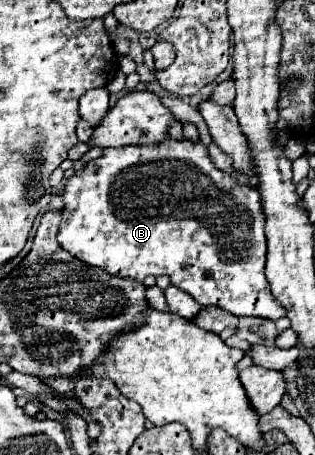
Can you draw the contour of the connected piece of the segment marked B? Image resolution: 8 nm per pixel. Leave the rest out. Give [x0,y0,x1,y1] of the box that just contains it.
[58,138,286,318]

